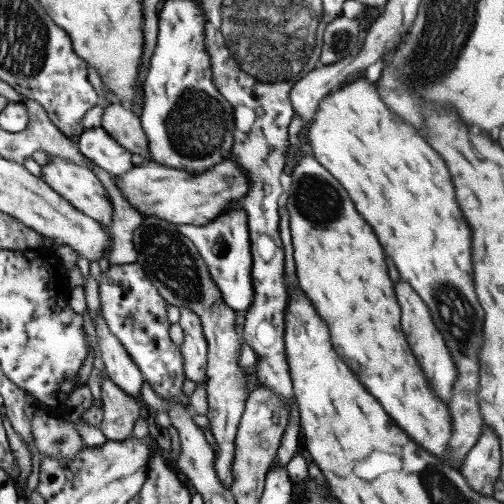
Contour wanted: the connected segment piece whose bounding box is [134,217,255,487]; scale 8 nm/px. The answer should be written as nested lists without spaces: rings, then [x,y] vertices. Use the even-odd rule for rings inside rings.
[[[147,217],[140,228],[136,231],[134,243],[138,250],[138,263],[143,266],[147,276],[152,283],[159,289],[161,296],[169,304],[180,308],[189,308],[195,314],[201,316],[203,322],[203,332],[208,342],[208,403],[209,412],[206,414],[210,422],[210,431],[217,444],[215,459],[215,470],[218,472],[221,482],[225,486],[231,487],[235,482],[233,478],[233,462],[235,462],[235,448],[237,448],[237,434],[239,434],[239,423],[243,413],[246,411],[246,402],[255,388],[254,372],[251,368],[243,369],[239,366],[239,356],[241,356],[241,344],[244,343],[242,329],[237,327],[235,322],[235,310],[229,307],[223,299],[223,293],[219,290],[217,283],[212,278],[210,267],[199,252],[196,244],[187,238],[181,230],[180,225],[172,224],[164,218]]]

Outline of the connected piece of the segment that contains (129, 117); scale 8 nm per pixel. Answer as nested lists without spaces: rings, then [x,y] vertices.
[[[119,102],[108,104],[102,114],[101,126],[127,150],[146,157],[146,162],[152,160],[142,120],[128,106],[124,107]]]

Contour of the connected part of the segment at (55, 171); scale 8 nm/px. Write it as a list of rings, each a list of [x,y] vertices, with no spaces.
[[[49,156],[50,161],[42,166],[42,177],[53,190],[56,190],[63,198],[66,198],[75,208],[83,211],[83,214],[98,220],[110,228],[114,217],[114,203],[109,201],[106,186],[100,177],[89,167],[71,162],[68,158]]]

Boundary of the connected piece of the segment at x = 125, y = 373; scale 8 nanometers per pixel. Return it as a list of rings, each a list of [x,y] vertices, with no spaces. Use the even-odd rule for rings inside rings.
[[[99,306],[97,316],[93,319],[97,346],[101,351],[101,360],[109,377],[129,396],[137,396],[143,390],[143,372],[135,359],[127,353],[123,343],[111,333],[103,317],[103,306]]]

